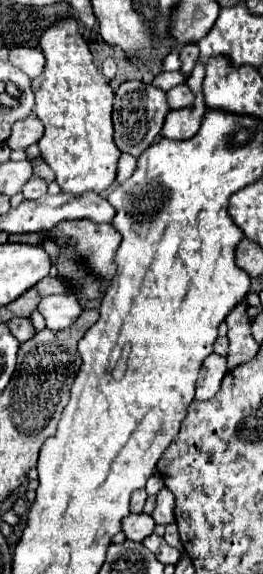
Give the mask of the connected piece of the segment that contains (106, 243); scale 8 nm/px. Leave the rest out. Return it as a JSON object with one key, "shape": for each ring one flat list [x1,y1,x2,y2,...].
{"shape":[[82,218,62,222,56,230,50,230,50,234,54,234,54,238,70,238,70,242,78,246,78,254,82,254,102,278,110,280,114,276,114,256,120,248,122,234,118,234,112,224,98,224]]}

